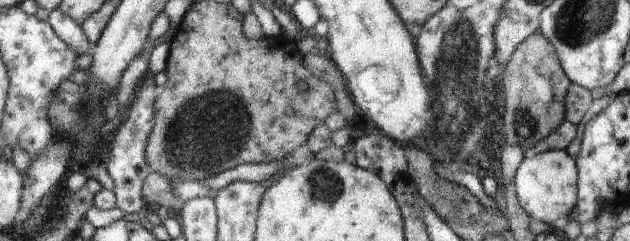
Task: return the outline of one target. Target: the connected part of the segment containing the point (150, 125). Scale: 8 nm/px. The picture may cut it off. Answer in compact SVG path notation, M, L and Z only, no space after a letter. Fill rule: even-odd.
M152 76L146 77L141 83L142 86L138 86L136 97L130 106L128 118L116 132L111 144L111 158L107 163L107 170L117 185L115 191L117 192L118 206L128 214L146 209L144 188L147 176L154 172L148 160L147 148L150 144L152 131L156 126L156 102L158 102L163 89Z

